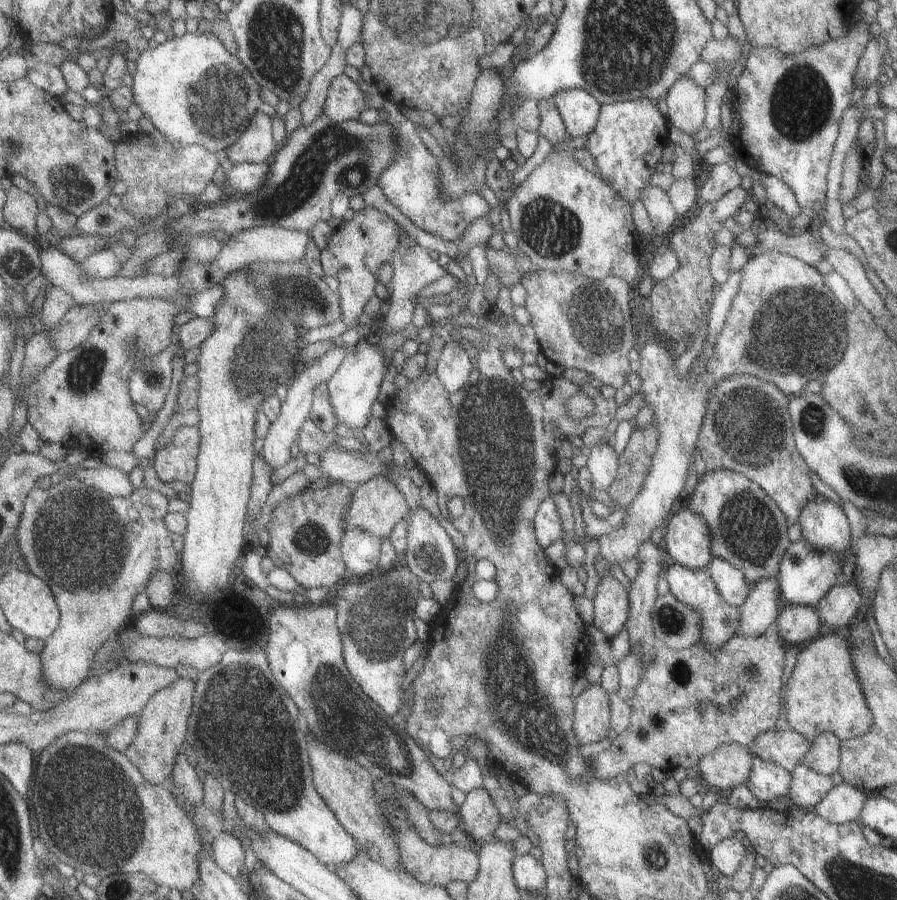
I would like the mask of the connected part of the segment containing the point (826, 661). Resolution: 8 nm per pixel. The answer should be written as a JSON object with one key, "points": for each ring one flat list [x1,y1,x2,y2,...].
{"points":[[835,632,803,645,784,690,786,728,812,742,824,731,833,732,841,741,868,732,873,716,865,703,863,690,853,667,852,642,844,632]]}

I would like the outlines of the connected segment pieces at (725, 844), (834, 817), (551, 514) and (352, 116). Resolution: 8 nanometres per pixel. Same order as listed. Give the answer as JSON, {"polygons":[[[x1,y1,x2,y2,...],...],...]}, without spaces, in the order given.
{"polygons":[[[732,836,715,844,714,848,710,849,707,860,712,862,724,876,730,878,738,870,748,851,749,849,742,845,742,841]],[[848,783,834,785,812,810,824,820,844,824,858,820,867,796]],[[546,497,538,506,533,527,538,544,548,548,555,540,561,537,561,518,556,505,550,497]],[[344,73,332,85,325,113,337,121,360,122,362,114,369,109,364,93,360,84]]]}

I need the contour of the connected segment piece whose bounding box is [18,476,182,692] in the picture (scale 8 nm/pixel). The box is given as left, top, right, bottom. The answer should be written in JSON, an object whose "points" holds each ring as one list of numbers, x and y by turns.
{"points":[[68,477,64,478,59,483,53,485,48,489,36,487,26,499,25,509,23,510,23,517,21,520,21,527,19,528,18,547,22,556,27,561,28,570,34,574,41,576,48,584,52,585,54,592,57,593,57,599,61,605,63,620,61,627,45,642,45,649,40,653,43,658,43,671,45,672,47,681,51,689,70,689,71,692,77,689,81,684,89,678,92,672,93,664,96,663,98,651,104,648,109,640,115,639,121,633,126,631,130,625,133,624,135,617,133,616,133,604,138,595,147,592,150,586,150,581,157,572,162,570,172,570,181,560,181,552,176,550,174,546,174,538,172,538,172,531,167,525,165,519,170,514,170,497,162,494,162,492,153,490,147,487,141,487,130,496,119,497,106,494,97,488,88,486,79,478]]}

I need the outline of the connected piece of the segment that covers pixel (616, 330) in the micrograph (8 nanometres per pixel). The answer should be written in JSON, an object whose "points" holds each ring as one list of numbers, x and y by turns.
{"points":[[538,269,524,277,521,282,526,289,525,308,531,314,538,348,548,361,577,368,593,378,598,378,603,385,615,389,627,383,630,374,628,352,636,344,632,333,631,307,636,298,628,283,619,276,608,275,603,279,591,279,574,271,544,271]]}

